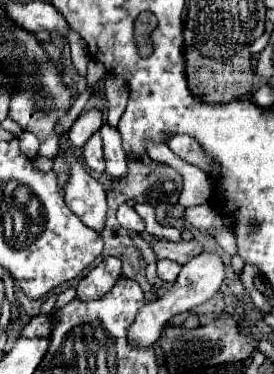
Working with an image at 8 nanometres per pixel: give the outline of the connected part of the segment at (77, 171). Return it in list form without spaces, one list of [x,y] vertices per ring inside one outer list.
[[[59,151],[59,155],[67,157],[71,165],[71,175],[67,179],[67,191],[65,191],[65,201],[69,209],[87,227],[101,233],[105,227],[105,215],[107,215],[107,201],[105,201],[103,185],[83,169],[79,159],[63,151]]]

